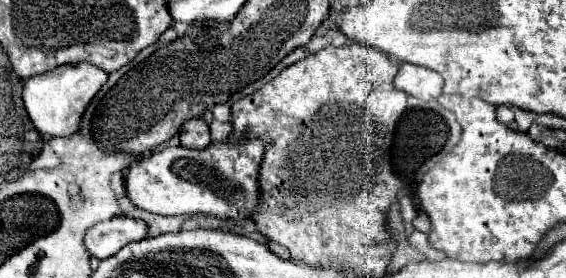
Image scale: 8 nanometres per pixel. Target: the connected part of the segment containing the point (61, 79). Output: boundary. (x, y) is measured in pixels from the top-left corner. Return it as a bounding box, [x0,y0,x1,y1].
[24,64,108,136]

